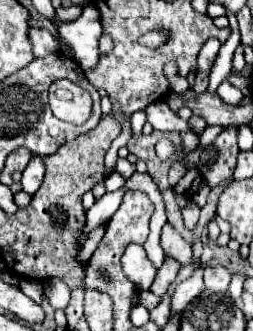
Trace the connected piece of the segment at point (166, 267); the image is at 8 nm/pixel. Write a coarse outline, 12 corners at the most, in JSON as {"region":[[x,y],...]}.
{"region":[[164,257],[150,291],[164,295],[174,283],[180,263]]}

